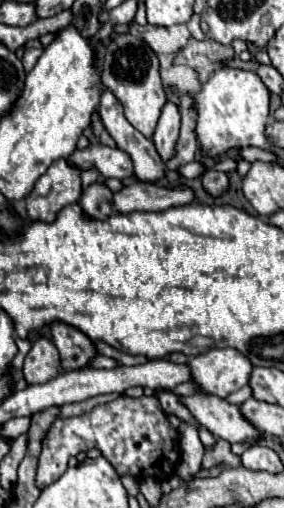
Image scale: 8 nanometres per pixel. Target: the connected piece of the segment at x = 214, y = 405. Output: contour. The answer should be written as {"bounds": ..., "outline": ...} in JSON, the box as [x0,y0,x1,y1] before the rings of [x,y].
{"bounds":[181,394,263,444],"outline":[[[193,394],[181,400],[183,404],[187,404],[187,408],[197,418],[197,422],[205,426],[211,434],[215,434],[215,438],[221,438],[229,444],[263,438],[263,432],[257,430],[241,414],[239,406],[233,406],[223,398],[209,394]]]}

